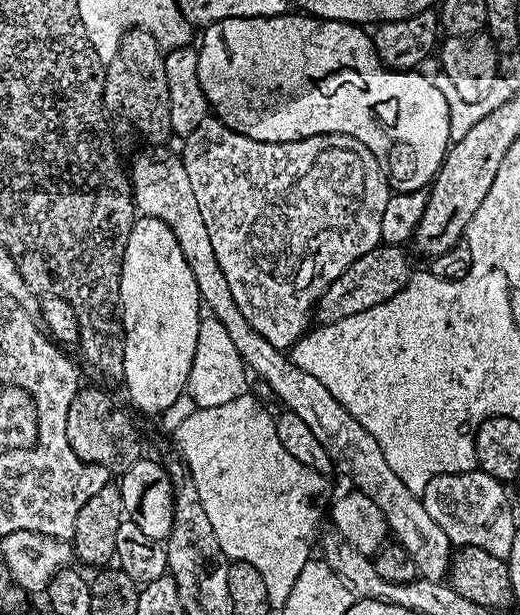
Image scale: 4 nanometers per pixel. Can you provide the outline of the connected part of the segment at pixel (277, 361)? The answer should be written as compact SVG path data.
M164 148L146 149L150 150L142 151L133 160L132 170L130 166L132 201L136 203L137 211L143 217L162 220L162 224L166 224L166 228L170 228L170 232L174 232L174 240L178 240L178 248L182 248L182 256L186 256L186 264L190 264L190 272L194 272L200 301L206 307L207 313L218 319L220 326L226 328L226 332L230 332L230 340L234 340L234 348L240 353L245 367L257 379L265 381L269 385L275 401L280 401L284 410L294 412L294 416L299 416L308 425L310 432L314 432L318 444L322 444L322 448L326 448L326 456L330 456L335 473L349 478L356 485L353 487L359 493L370 496L370 500L374 500L374 504L378 504L378 508L382 508L382 516L386 516L391 537L400 543L414 560L419 577L435 582L445 581L452 569L454 547L446 536L446 532L442 532L439 524L430 517L430 512L426 512L423 497L410 492L410 488L406 488L406 484L402 484L402 480L398 480L394 468L390 468L390 464L386 464L386 456L382 456L382 448L378 448L375 433L369 427L367 430L364 427L367 425L361 419L355 418L352 412L345 408L344 403L336 399L336 394L330 392L330 388L326 384L322 384L322 380L318 376L310 376L310 372L298 368L298 364L294 364L285 351L274 348L268 340L258 332L254 332L254 328L250 328L246 316L242 316L242 312L238 312L238 304L234 304L234 296L230 296L230 284L226 284L226 276L222 276L222 268L214 256L214 247L210 245L210 232L206 232L206 223L202 221L202 212L198 212L198 200L194 200L194 191L186 176L183 157L179 153L167 154Z

